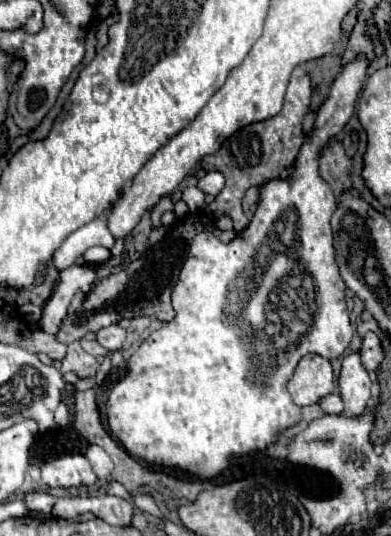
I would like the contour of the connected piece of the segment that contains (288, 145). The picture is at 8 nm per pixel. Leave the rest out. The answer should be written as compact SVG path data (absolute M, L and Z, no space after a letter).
M296 67L292 71L290 83L288 83L288 95L284 95L284 107L278 115L264 119L260 123L252 123L236 131L222 143L222 147L214 155L206 155L202 159L202 169L204 171L220 171L226 177L224 189L216 195L216 199L208 205L208 211L214 217L228 215L234 223L234 231L240 233L248 225L248 217L244 215L240 207L240 199L248 187L258 187L264 181L276 179L282 169L286 169L294 159L296 153L300 151L300 145L304 143L304 133L302 133L302 119L308 113L310 107L310 95L312 95L312 85L310 79L304 71L304 67Z

